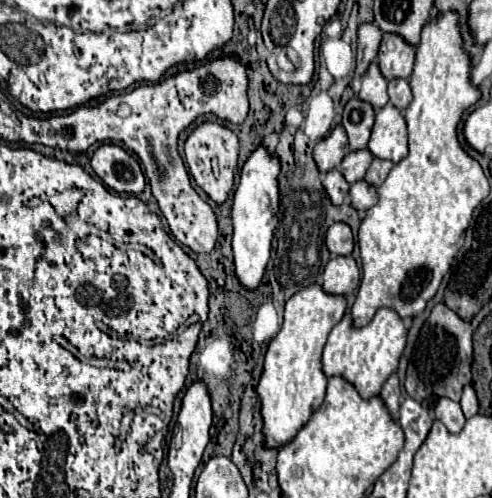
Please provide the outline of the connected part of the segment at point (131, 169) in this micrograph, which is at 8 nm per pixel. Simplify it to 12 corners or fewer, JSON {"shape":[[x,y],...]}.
{"shape":[[101,144],[91,168],[117,192],[139,194],[145,176],[119,144]]}

